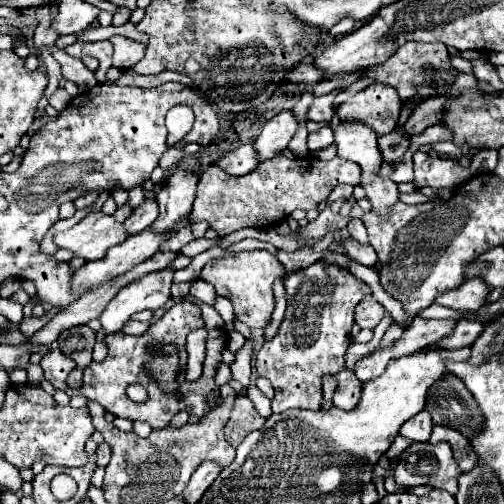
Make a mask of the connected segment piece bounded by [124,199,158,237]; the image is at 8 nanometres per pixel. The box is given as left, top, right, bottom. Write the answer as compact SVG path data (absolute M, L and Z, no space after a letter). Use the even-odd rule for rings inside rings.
M146 199L132 213L132 217L128 217L128 221L124 221L124 229L126 229L128 237L132 237L132 235L144 231L146 227L150 227L156 217L158 217L158 203L156 203L156 199Z

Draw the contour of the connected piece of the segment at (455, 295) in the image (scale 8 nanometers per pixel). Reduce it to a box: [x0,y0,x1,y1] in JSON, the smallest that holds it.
[434,277,490,311]

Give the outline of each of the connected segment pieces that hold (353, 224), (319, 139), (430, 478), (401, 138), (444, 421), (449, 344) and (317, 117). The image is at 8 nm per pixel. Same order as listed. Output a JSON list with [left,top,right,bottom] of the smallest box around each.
[[347,219,369,244],[308,127,334,153],[394,443,460,493],[378,129,410,165],[426,373,482,437],[434,321,484,349],[308,86,348,122]]

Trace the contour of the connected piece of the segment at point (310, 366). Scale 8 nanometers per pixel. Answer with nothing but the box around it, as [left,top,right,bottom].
[256,261,370,413]

